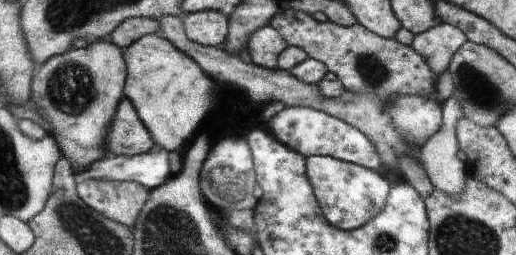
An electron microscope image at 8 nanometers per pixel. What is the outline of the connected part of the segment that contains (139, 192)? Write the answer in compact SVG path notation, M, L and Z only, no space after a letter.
M82 181L76 184L84 202L104 216L133 227L150 198L150 190L134 181Z

